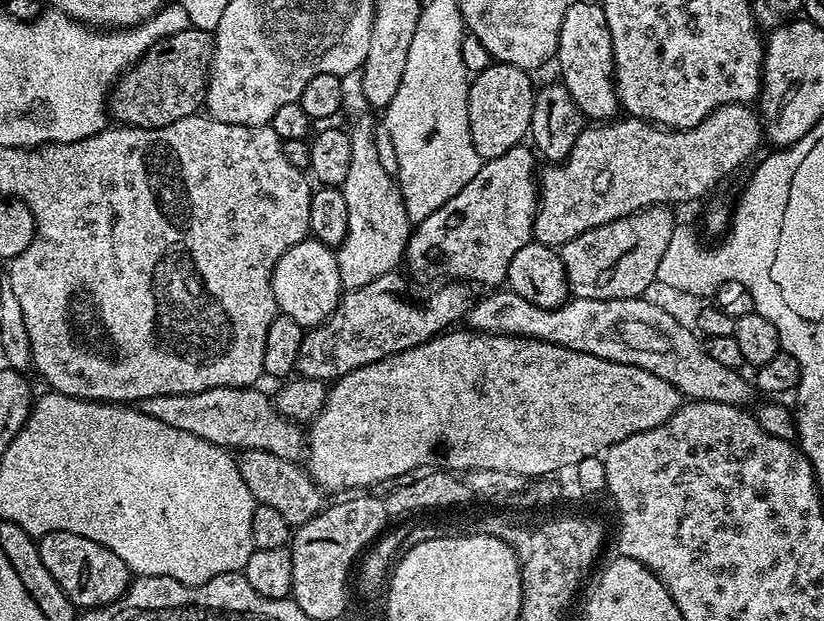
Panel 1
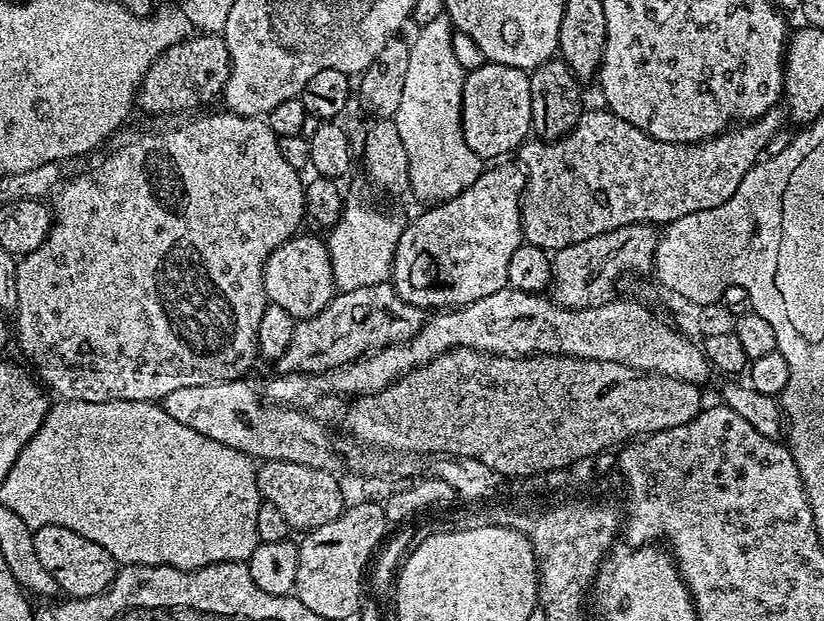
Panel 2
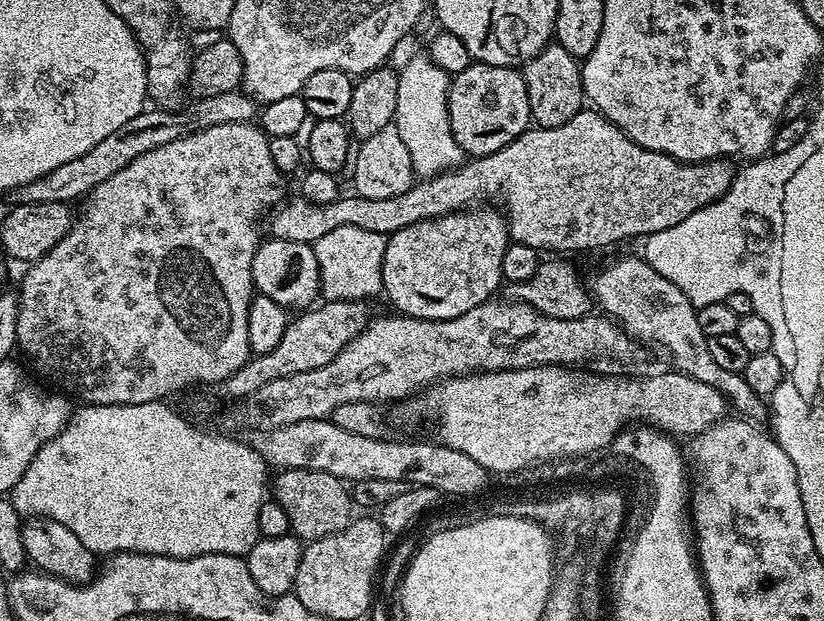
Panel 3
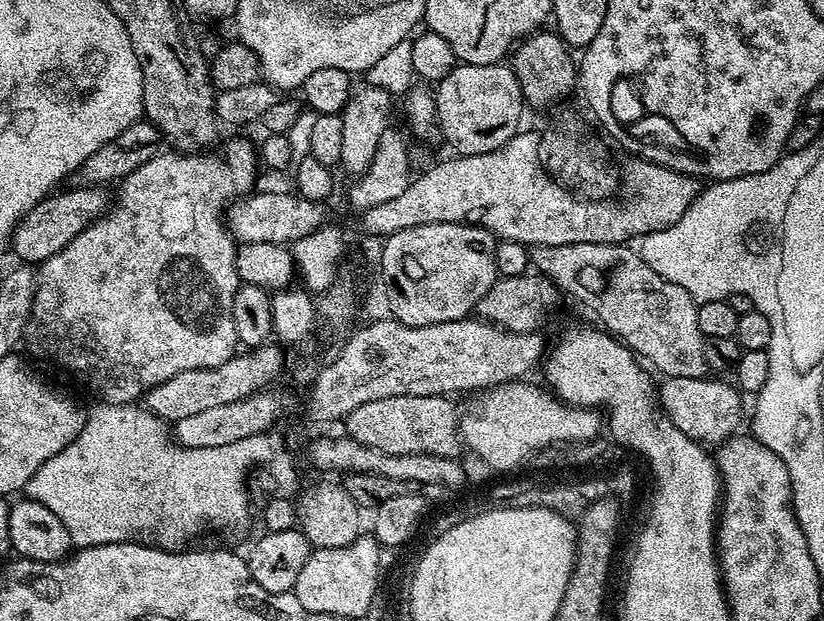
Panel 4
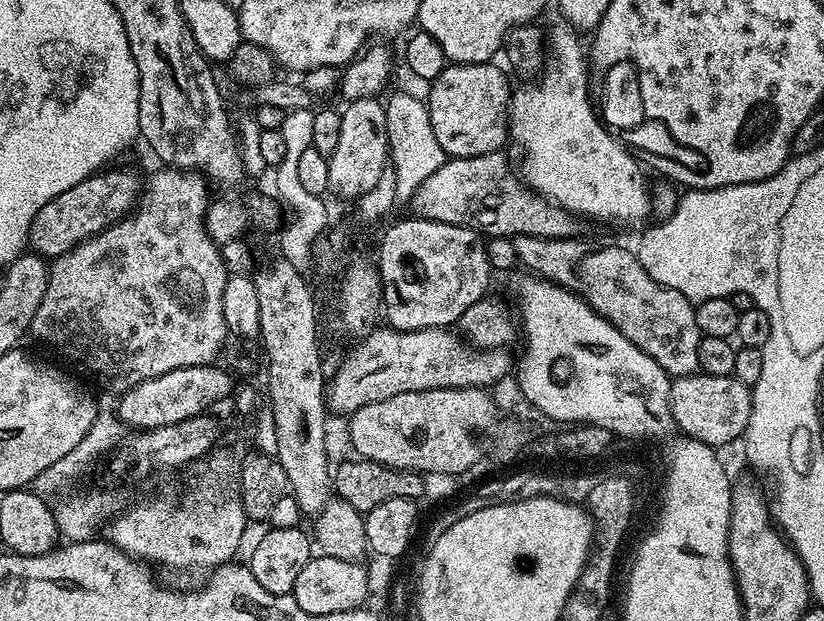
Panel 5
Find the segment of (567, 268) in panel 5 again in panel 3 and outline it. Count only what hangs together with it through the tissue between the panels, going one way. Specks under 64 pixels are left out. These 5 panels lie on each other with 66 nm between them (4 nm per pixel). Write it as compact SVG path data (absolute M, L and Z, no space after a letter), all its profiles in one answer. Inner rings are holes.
M639 255L624 256L613 264L608 264L592 280L590 295L603 315L611 316L633 340L644 344L657 344L668 355L673 369L698 382L706 382L706 386L714 386L718 394L724 396L724 403L732 408L737 417L749 424L764 426L770 420L770 408L765 397L754 394L746 383L746 378L738 372L727 372L716 365L708 349L708 337L702 334L698 326L696 305L691 304L670 282L670 278L662 278L654 266L647 264Z

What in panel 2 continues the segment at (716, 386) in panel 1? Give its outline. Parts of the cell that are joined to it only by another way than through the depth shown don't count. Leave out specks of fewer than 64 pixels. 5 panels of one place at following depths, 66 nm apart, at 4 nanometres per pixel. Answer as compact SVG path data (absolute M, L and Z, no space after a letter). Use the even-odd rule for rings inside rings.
M503 288L498 290L498 294L486 294L486 298L478 298L478 302L470 302L464 305L463 308L453 308L451 310L441 311L439 314L433 315L433 318L425 319L422 330L414 338L410 338L405 344L395 344L389 348L383 348L381 352L373 352L370 356L363 356L360 360L356 360L352 364L347 364L342 368L335 368L330 372L324 372L320 376L311 376L310 374L302 374L301 372L290 372L287 374L273 375L273 380L268 384L268 392L266 396L273 404L287 406L290 408L299 408L301 410L307 409L313 401L315 401L322 394L335 394L341 398L355 398L358 396L369 396L375 392L381 392L386 386L390 386L401 376L412 372L415 368L422 364L428 364L434 358L438 358L442 354L446 354L452 348L473 348L479 352L489 352L495 356L573 356L573 358L586 358L587 360L597 360L598 362L618 362L622 366L630 366L634 370L642 370L643 372L656 372L659 376L669 376L675 380L681 380L687 384L694 384L697 386L704 386L708 380L708 372L710 373L710 365L708 359L704 356L703 347L699 343L696 344L692 340L687 340L682 333L676 328L671 328L664 320L659 320L650 309L644 304L638 304L634 300L622 300L622 298L612 299L611 302L604 306L593 306L589 309L570 309L564 308L562 305L553 302L547 295L537 294L535 292L523 292L517 288Z

